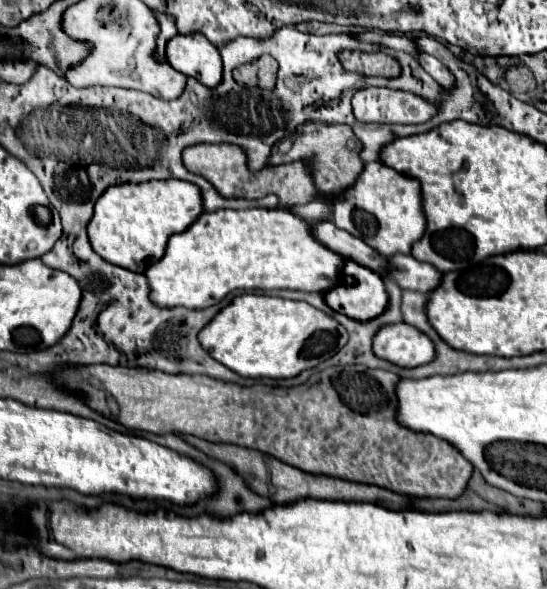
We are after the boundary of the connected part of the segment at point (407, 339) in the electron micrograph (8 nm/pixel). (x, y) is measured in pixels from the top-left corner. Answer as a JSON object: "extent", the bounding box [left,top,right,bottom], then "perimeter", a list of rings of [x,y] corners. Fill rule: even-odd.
{"extent":[374,323,436,367],"perimeter":[[[408,323],[382,327],[374,337],[374,353],[400,367],[426,365],[436,359],[432,339]]]}

